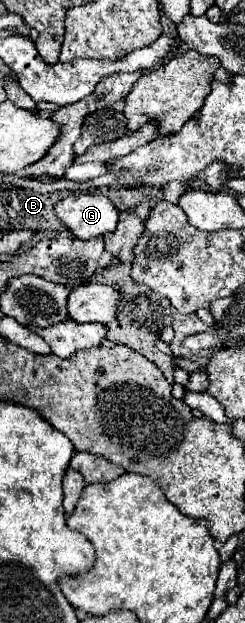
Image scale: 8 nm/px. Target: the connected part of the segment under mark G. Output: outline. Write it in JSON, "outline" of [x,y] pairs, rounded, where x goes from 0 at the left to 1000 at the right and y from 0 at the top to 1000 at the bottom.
{"outline":[[[294,311],[229,327],[229,347],[327,385],[416,382],[482,360],[482,337],[416,311]]]}

